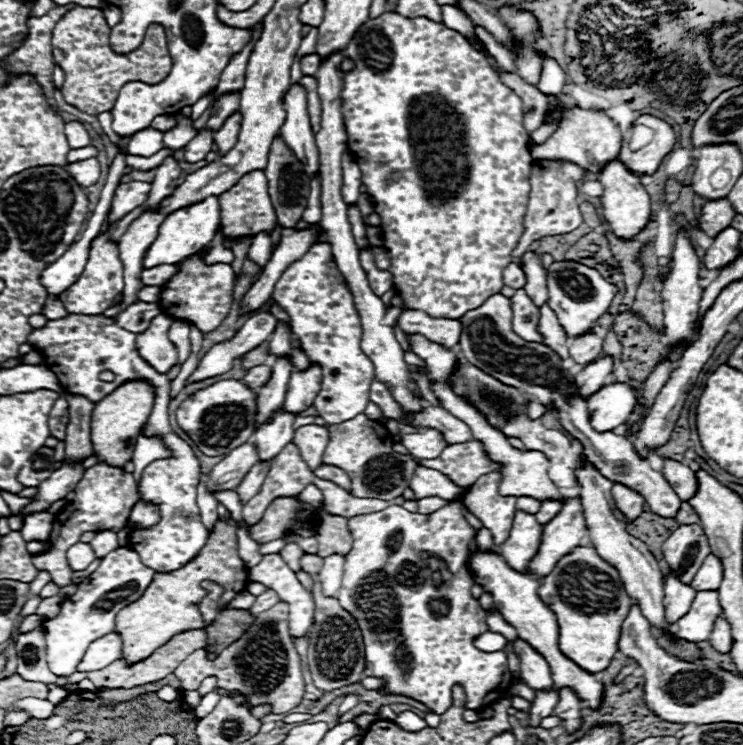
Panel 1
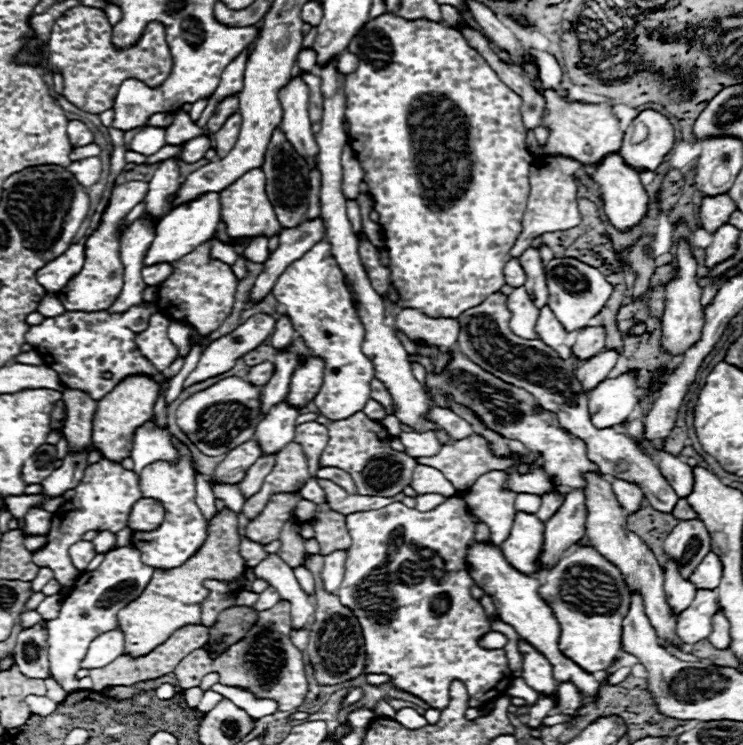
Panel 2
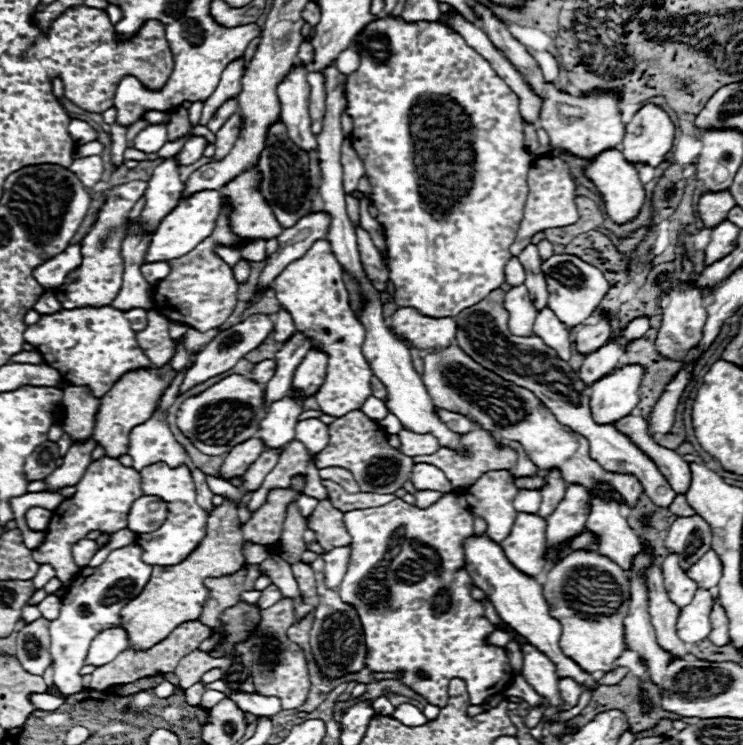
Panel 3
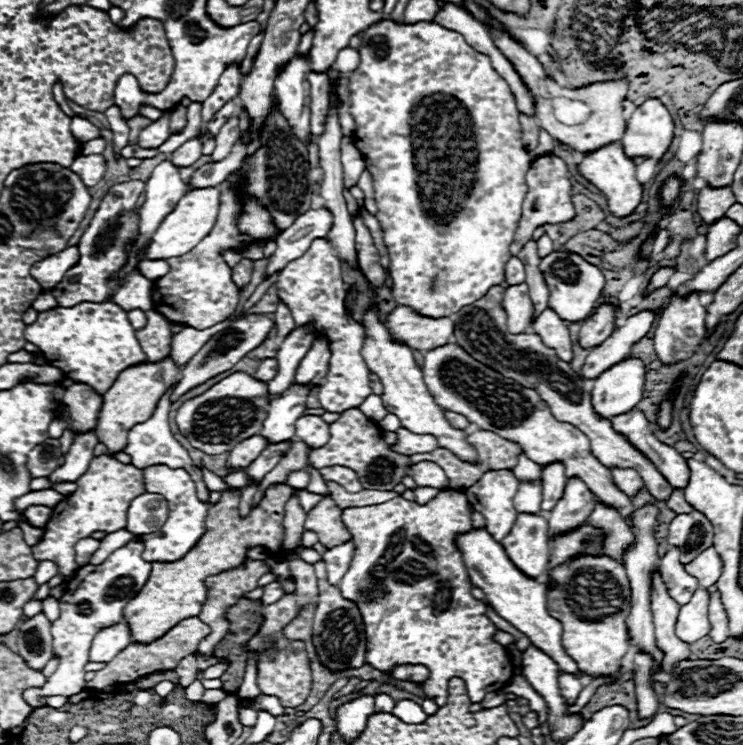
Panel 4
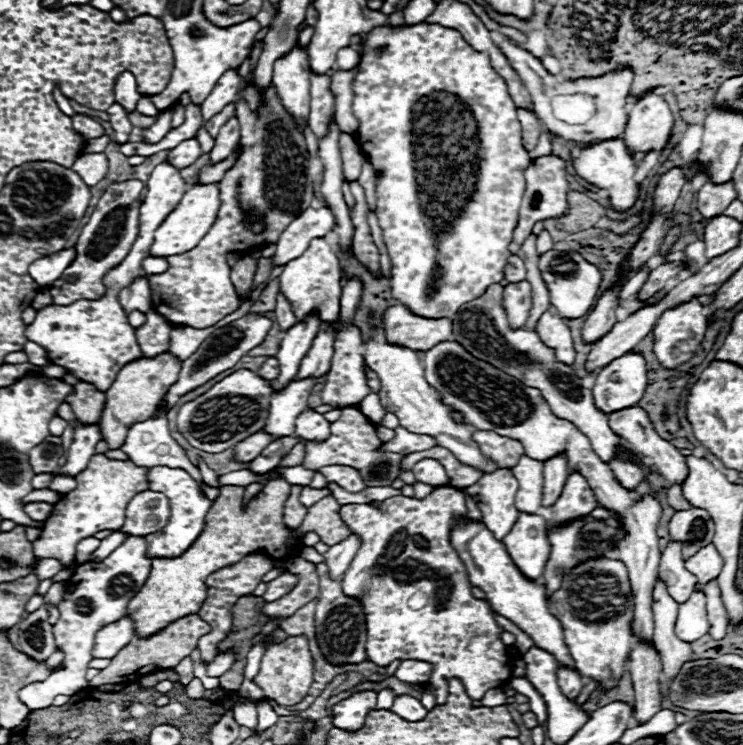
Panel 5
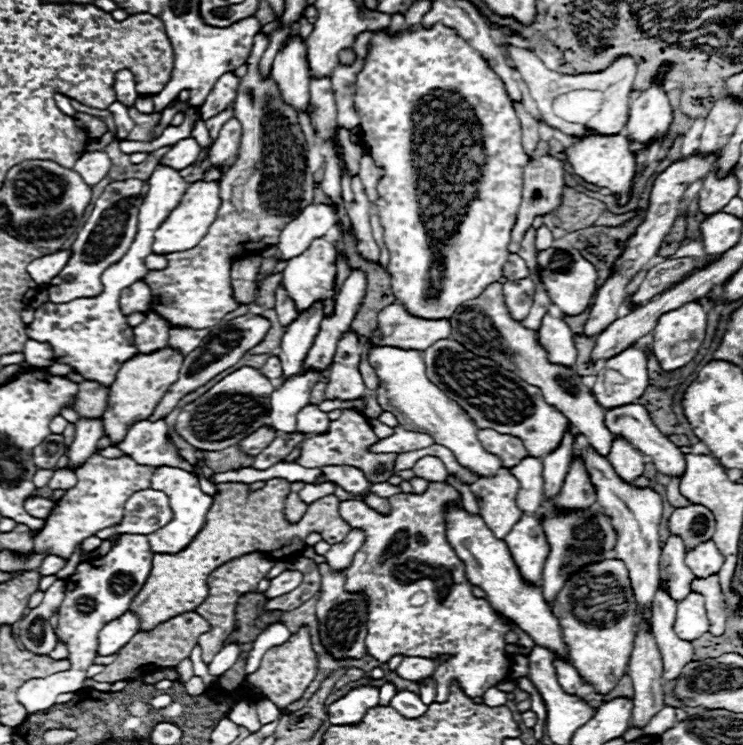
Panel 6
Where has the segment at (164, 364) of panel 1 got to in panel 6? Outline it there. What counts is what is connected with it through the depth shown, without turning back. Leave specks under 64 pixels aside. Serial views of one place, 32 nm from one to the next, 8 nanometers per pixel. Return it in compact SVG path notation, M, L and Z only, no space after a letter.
M148 312L146 320L134 326L132 330L134 330L136 348L140 348L140 352L154 352L158 348L168 346L170 328L162 316L156 316L156 312Z

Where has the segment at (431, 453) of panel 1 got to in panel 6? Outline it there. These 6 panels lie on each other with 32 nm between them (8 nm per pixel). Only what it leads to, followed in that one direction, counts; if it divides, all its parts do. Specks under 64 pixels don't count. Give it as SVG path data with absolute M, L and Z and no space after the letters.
M402 426L394 428L394 434L388 438L380 438L376 444L372 444L374 452L390 452L390 454L398 454L398 452L410 452L416 448L426 448L432 446L432 436L422 434L422 432L412 432L406 430Z

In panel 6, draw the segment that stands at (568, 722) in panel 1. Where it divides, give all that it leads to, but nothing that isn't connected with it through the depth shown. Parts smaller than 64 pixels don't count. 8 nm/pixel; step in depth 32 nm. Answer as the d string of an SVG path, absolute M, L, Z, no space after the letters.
M554 654L554 666L556 666L556 674L558 674L558 682L560 686L568 692L568 694L576 694L576 690L584 684L584 680L580 678L580 674L576 672L576 668L568 662L562 660Z

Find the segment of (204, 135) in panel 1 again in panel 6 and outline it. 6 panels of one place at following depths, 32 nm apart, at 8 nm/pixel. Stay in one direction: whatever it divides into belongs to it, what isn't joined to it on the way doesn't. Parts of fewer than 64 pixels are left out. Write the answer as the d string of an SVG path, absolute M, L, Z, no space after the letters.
M184 138L168 148L168 152L160 158L160 164L182 170L194 164L198 154L200 154L200 144L194 138Z

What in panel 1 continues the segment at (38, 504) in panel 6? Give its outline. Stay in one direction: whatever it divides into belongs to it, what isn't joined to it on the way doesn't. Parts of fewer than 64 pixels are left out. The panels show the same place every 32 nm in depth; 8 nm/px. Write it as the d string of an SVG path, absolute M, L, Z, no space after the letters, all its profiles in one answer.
M32 512L24 518L24 540L48 540L54 516L50 512Z

